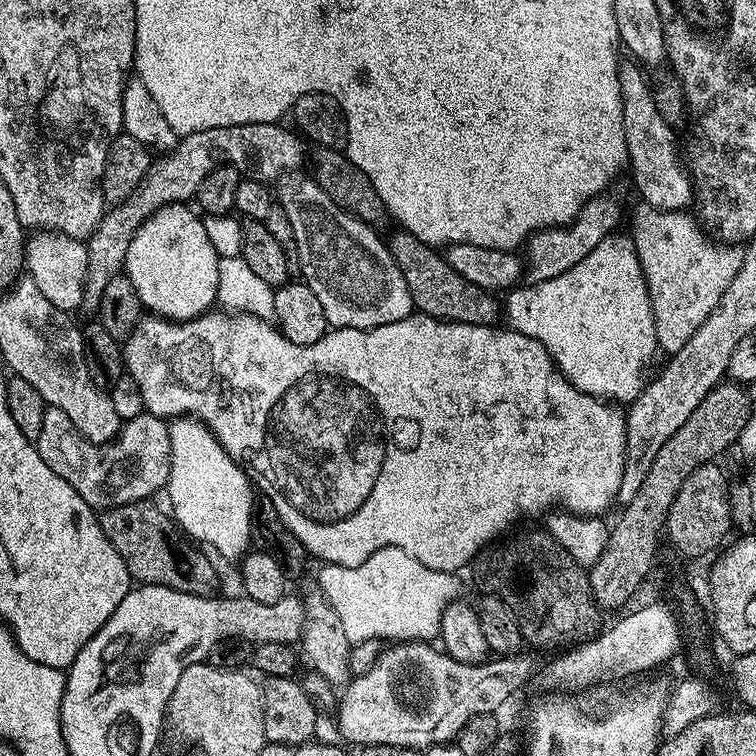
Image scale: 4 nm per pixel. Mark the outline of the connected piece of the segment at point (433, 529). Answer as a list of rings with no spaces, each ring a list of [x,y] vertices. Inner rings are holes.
[[[209,310],[203,316],[183,322],[165,320],[155,314],[141,319],[139,326],[129,334],[128,339],[123,341],[122,344],[124,366],[127,375],[132,376],[134,382],[138,382],[138,390],[142,394],[142,402],[145,409],[151,415],[161,418],[188,417],[202,421],[216,435],[218,442],[226,450],[226,454],[230,454],[232,461],[237,466],[244,465],[250,469],[250,476],[254,481],[255,487],[259,491],[261,488],[264,494],[266,494],[267,499],[271,500],[274,507],[278,510],[282,522],[286,522],[286,526],[294,534],[294,538],[298,538],[298,542],[302,542],[302,546],[307,550],[309,557],[316,559],[317,556],[320,562],[323,562],[325,565],[340,564],[342,567],[356,567],[360,563],[366,562],[376,551],[388,547],[398,547],[406,551],[408,555],[416,558],[423,566],[429,567],[430,570],[456,574],[460,572],[459,568],[466,567],[467,569],[497,537],[507,533],[513,527],[511,524],[519,516],[536,516],[539,512],[544,514],[553,506],[559,506],[566,512],[573,512],[575,516],[600,516],[611,506],[612,500],[614,504],[614,501],[617,499],[620,483],[622,482],[622,470],[624,469],[624,450],[626,444],[625,413],[619,407],[605,402],[599,396],[591,396],[585,392],[579,392],[562,373],[557,372],[556,365],[552,363],[552,357],[548,355],[544,347],[537,340],[530,338],[526,334],[514,332],[508,326],[500,328],[501,326],[493,326],[491,324],[460,324],[456,320],[439,320],[433,316],[413,314],[402,318],[398,322],[390,322],[386,326],[378,326],[377,328],[332,328],[325,332],[322,338],[318,338],[318,342],[314,342],[310,346],[298,346],[294,342],[287,340],[281,334],[280,329],[269,323],[267,319],[247,314],[229,314],[224,310],[216,311]]]

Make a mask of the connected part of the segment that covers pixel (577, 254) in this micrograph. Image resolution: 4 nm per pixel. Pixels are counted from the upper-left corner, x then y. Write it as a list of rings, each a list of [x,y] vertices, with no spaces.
[[[609,194],[593,196],[585,202],[582,210],[569,224],[558,228],[543,228],[540,232],[534,232],[526,241],[528,248],[528,280],[539,282],[558,278],[558,274],[566,274],[582,258],[586,258],[591,252],[597,251],[605,243],[604,240],[616,228],[620,220],[620,204]]]

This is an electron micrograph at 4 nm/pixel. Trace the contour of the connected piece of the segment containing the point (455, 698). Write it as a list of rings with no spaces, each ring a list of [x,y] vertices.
[[[409,640],[407,642],[396,642],[391,646],[385,647],[379,658],[374,662],[374,666],[370,666],[370,670],[366,670],[366,674],[361,676],[352,676],[347,686],[343,689],[344,697],[339,697],[338,707],[336,712],[336,724],[340,727],[340,732],[355,746],[363,746],[366,744],[389,744],[390,746],[402,746],[403,748],[419,748],[427,750],[431,744],[447,744],[455,741],[463,732],[466,722],[470,722],[470,718],[475,716],[490,716],[499,713],[499,708],[523,686],[524,683],[533,679],[534,673],[537,671],[538,663],[532,656],[524,656],[525,654],[515,654],[501,656],[499,658],[489,659],[483,664],[463,664],[454,658],[450,658],[448,653],[441,650],[439,647],[434,647],[431,643],[421,642],[419,640]]]

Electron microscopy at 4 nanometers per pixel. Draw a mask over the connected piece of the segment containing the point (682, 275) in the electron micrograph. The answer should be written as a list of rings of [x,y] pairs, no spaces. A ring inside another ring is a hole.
[[[641,203],[635,210],[630,224],[634,255],[642,266],[650,296],[651,312],[654,314],[654,328],[657,347],[665,353],[677,352],[698,330],[698,326],[709,317],[727,290],[734,275],[741,269],[745,249],[739,245],[711,241],[699,221],[685,211],[660,211],[649,204]]]

